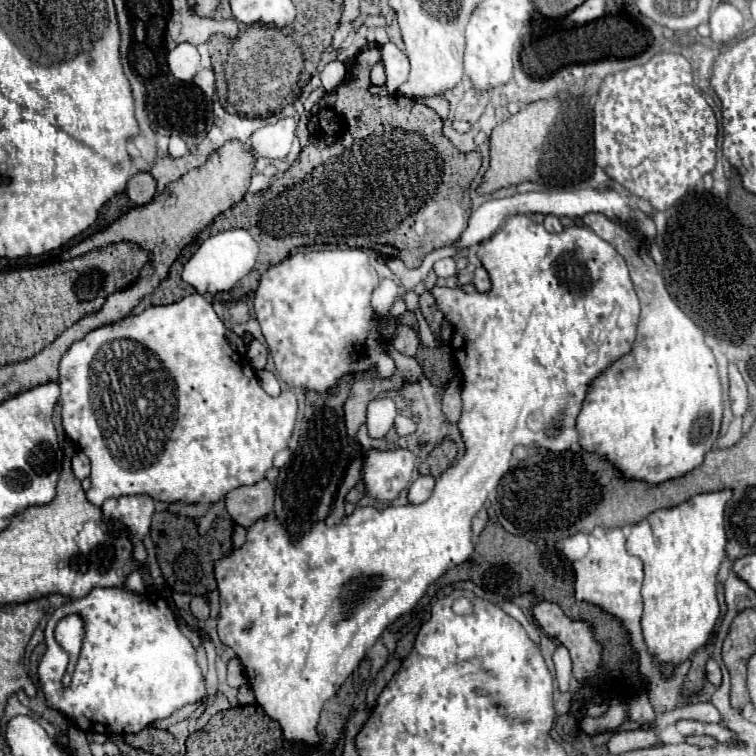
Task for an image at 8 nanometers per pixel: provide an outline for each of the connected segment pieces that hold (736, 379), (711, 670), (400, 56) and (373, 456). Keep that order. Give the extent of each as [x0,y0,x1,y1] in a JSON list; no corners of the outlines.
[[728,364,748,416],[706,660,722,686],[370,42,408,96],[362,448,416,500]]

